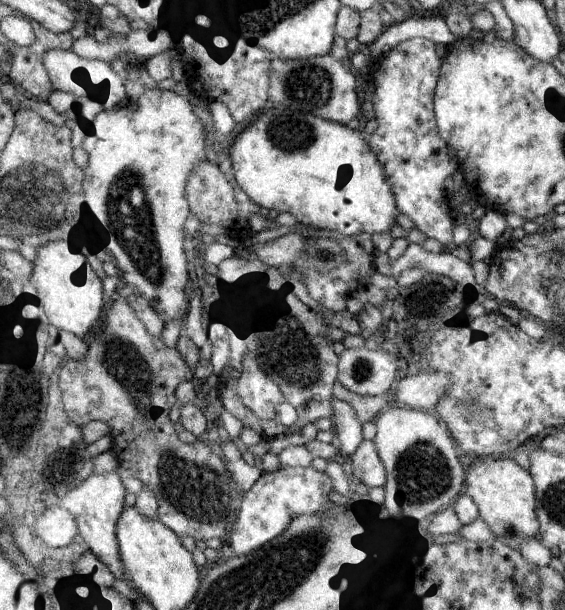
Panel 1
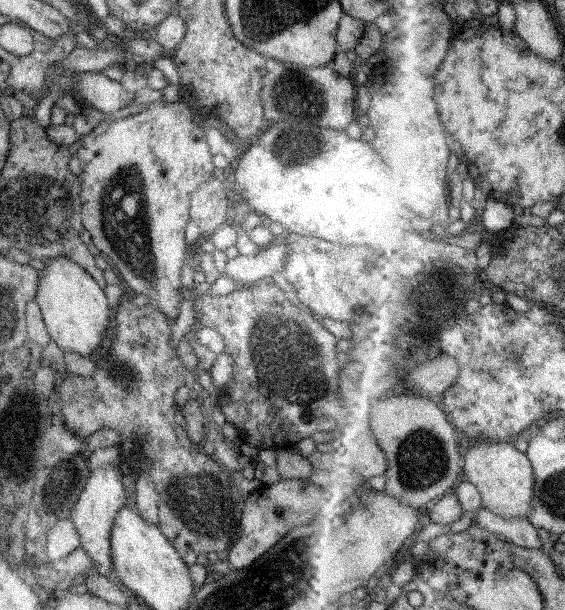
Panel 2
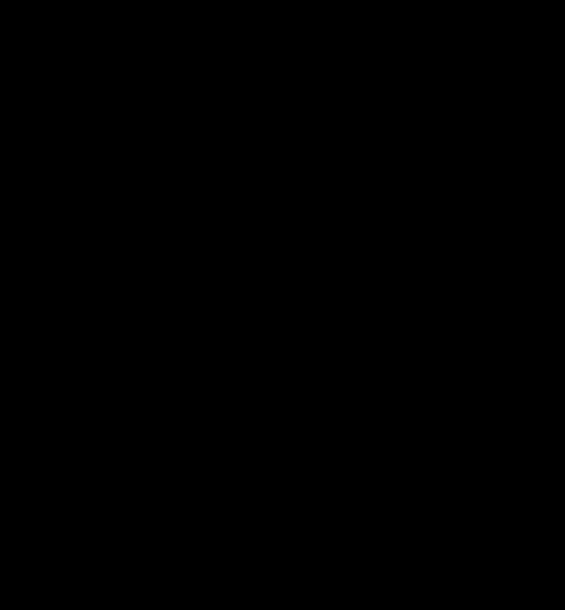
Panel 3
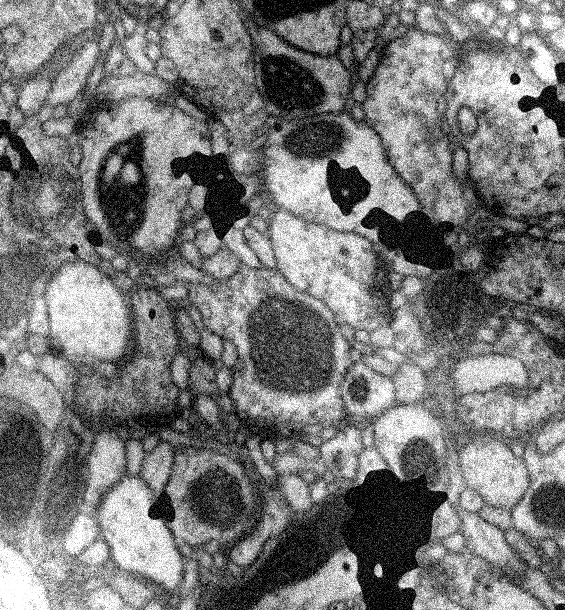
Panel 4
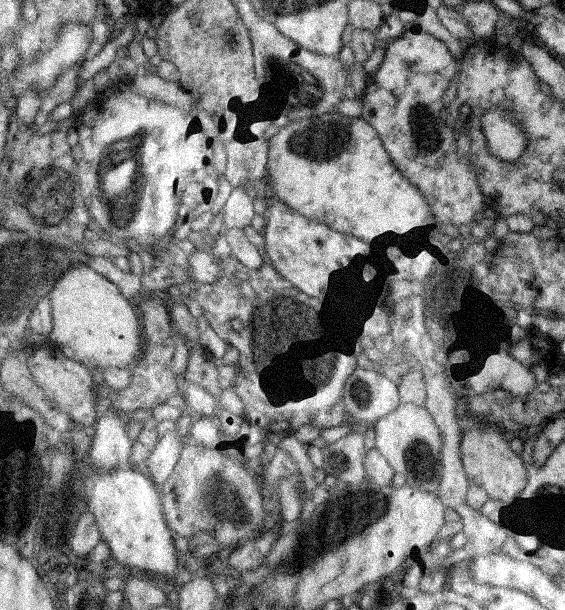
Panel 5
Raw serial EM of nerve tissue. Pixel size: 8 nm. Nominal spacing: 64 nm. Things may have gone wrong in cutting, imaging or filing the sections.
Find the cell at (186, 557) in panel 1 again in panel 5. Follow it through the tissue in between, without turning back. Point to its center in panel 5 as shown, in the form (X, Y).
(126, 506)

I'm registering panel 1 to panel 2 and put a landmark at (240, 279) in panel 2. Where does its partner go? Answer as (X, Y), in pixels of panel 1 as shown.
(241, 268)

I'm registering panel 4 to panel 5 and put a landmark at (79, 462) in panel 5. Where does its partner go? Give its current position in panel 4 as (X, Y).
(79, 462)

